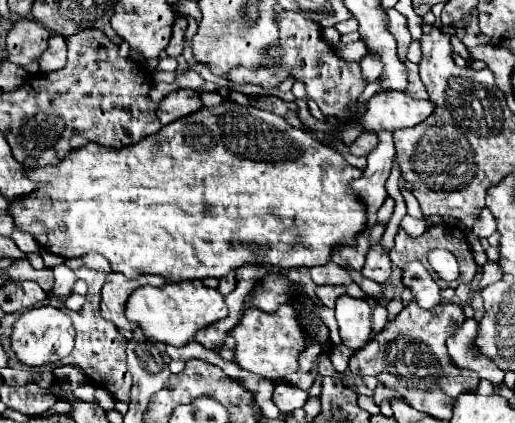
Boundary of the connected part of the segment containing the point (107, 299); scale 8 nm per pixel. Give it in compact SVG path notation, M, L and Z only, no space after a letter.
M105 281L104 287L102 287L100 313L104 319L112 321L118 329L134 331L138 327L138 323L126 319L126 313L124 313L131 293L124 287L109 281Z

